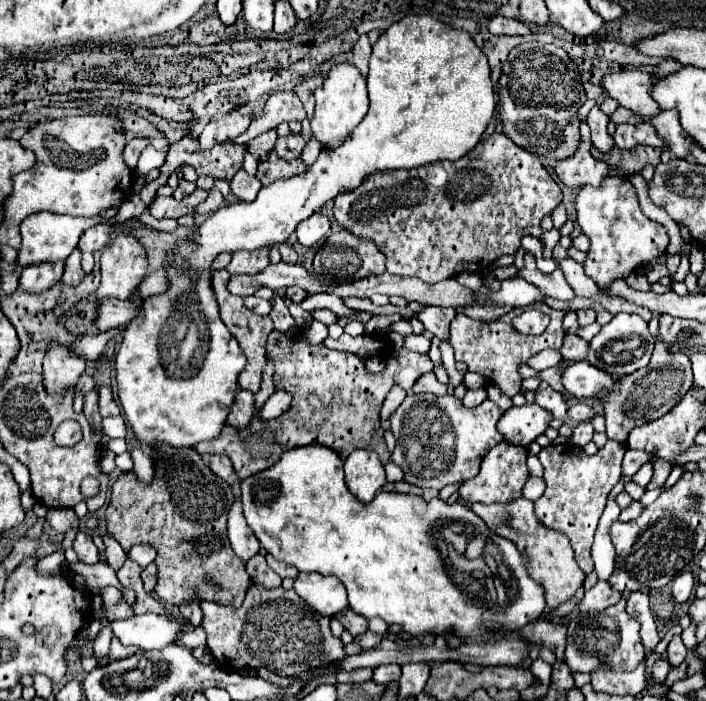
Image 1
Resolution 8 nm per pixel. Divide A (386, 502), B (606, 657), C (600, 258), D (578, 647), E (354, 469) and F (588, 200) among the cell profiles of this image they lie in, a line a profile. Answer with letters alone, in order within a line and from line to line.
A
B D
C F
E

